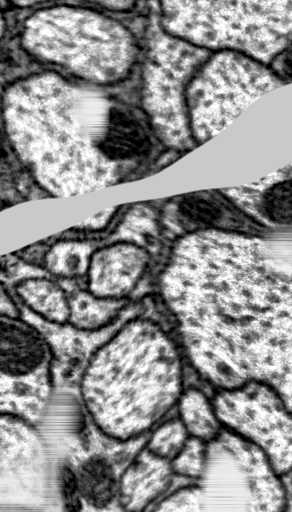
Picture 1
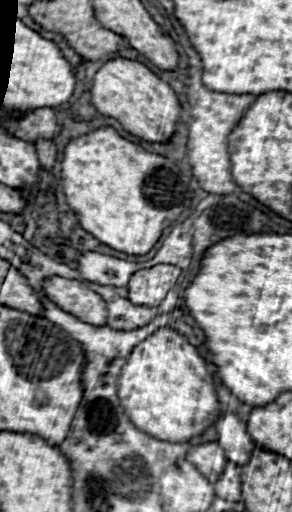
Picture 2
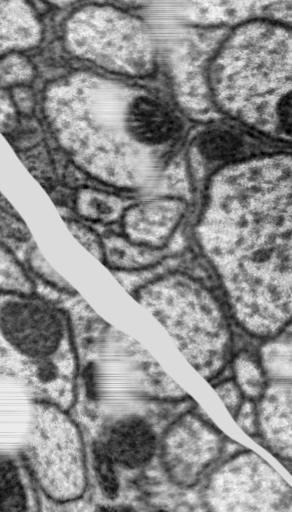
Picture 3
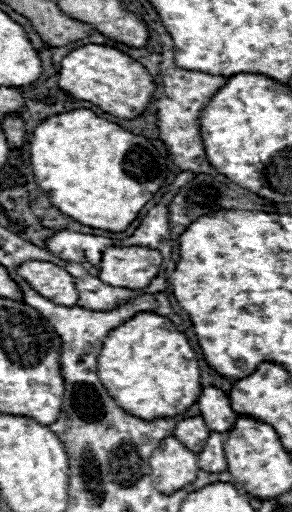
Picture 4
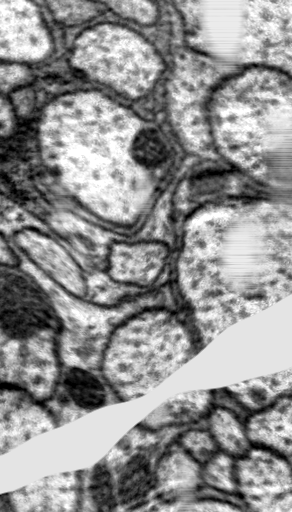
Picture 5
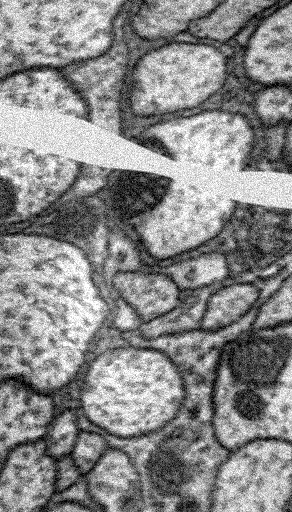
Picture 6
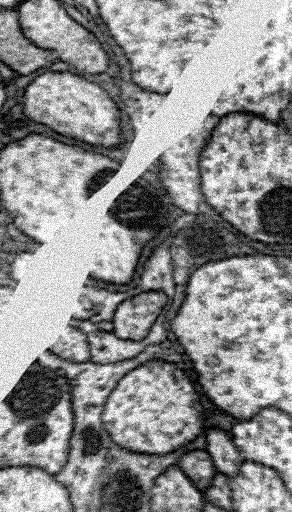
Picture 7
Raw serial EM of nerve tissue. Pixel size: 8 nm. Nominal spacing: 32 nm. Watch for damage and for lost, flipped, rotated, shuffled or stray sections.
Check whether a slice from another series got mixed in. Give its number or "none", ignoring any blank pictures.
none

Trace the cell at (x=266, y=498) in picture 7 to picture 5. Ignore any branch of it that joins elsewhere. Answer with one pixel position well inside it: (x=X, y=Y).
(x=272, y=495)

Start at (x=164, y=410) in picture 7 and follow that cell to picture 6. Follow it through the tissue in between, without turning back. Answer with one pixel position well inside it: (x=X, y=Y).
(x=130, y=390)

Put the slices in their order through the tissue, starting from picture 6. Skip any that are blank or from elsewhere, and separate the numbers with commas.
6, 7, 3, 2, 1, 4, 5

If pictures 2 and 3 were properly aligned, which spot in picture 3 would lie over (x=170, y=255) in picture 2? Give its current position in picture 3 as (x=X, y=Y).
(x=169, y=188)

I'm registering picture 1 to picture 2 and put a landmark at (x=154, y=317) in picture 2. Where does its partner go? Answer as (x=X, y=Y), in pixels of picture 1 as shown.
(x=123, y=312)

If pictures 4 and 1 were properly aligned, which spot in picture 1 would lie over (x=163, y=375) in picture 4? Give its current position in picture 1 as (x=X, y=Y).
(x=142, y=385)

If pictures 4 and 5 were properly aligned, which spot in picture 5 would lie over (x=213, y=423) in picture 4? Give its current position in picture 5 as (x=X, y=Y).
(x=224, y=444)

